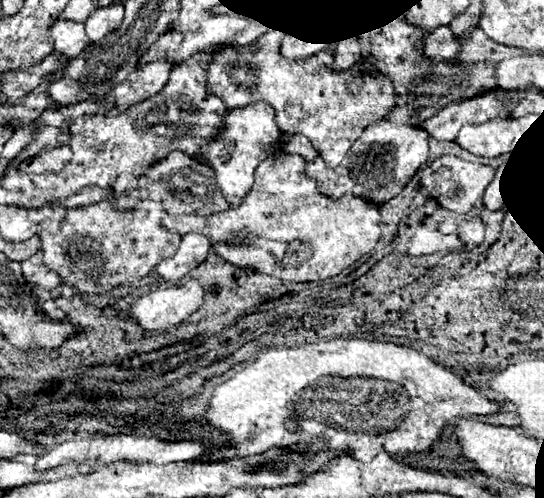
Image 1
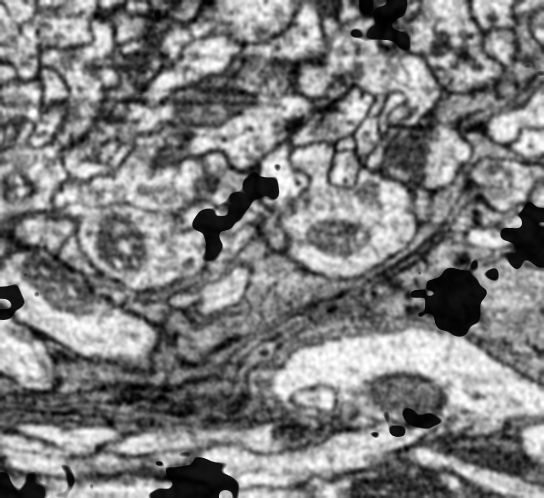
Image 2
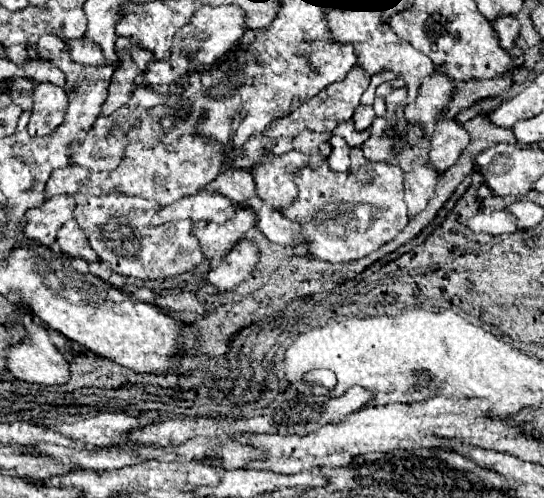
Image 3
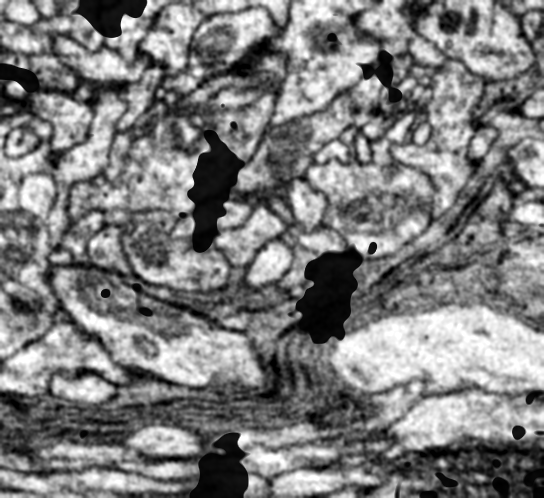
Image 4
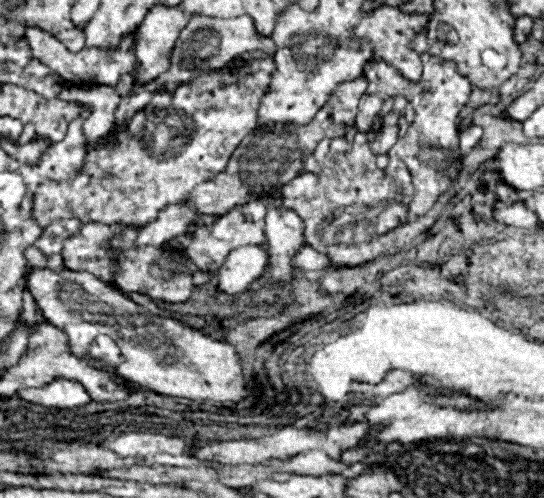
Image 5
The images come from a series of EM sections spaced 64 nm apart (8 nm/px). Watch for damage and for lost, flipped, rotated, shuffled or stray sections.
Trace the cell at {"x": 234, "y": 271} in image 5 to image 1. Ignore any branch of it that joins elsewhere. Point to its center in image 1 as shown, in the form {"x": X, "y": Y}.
{"x": 164, "y": 308}

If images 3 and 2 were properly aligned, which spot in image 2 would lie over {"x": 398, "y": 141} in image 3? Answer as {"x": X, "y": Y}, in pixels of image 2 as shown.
{"x": 402, "y": 158}

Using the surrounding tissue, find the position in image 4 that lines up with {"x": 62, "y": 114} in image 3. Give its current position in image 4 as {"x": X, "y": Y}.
{"x": 83, "y": 127}

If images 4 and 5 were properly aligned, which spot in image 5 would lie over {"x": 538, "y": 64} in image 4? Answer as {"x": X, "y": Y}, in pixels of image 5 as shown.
{"x": 521, "y": 64}

